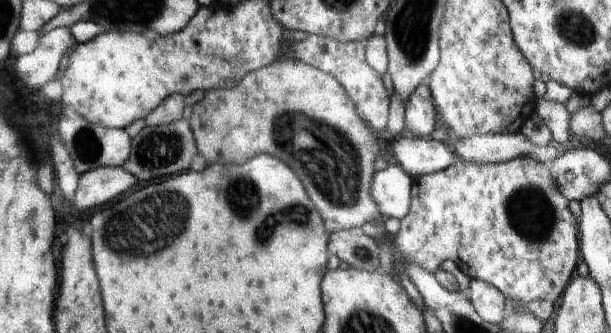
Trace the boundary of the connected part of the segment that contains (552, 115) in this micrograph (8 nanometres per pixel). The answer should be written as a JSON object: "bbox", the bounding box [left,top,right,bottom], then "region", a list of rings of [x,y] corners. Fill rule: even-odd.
{"bbox":[534,100,571,143],"region":[[[540,100],[534,111],[546,123],[550,129],[553,139],[558,143],[566,143],[571,139],[570,129],[571,114],[566,110],[566,106],[554,100]]]}

